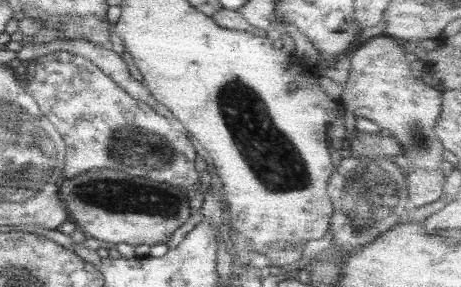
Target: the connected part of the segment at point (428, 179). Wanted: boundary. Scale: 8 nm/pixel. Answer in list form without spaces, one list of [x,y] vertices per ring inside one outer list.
[[[414,169],[406,172],[407,199],[414,203],[415,207],[424,207],[440,199],[443,193],[444,174],[442,169]]]

